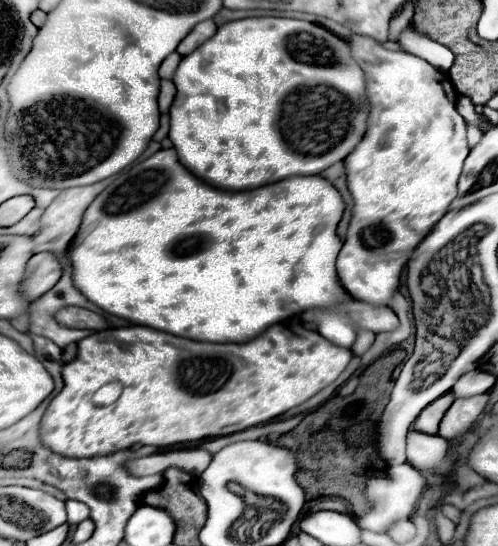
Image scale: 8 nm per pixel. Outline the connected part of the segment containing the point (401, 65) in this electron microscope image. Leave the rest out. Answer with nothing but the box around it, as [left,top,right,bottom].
[337,34,469,306]

